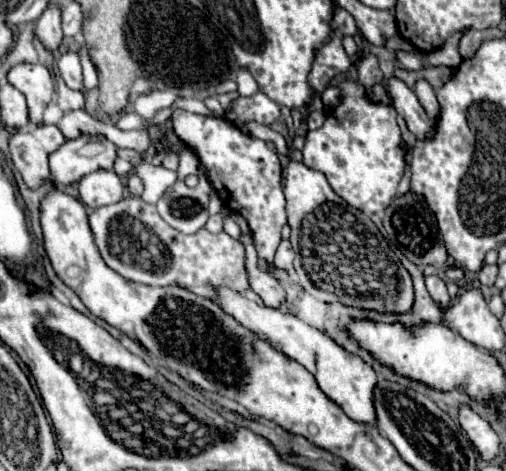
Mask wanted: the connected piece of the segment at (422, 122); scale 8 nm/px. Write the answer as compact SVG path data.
M390 76L386 80L386 92L392 98L392 106L406 120L410 132L414 132L418 140L426 140L434 136L434 122L428 120L416 94L400 78Z

